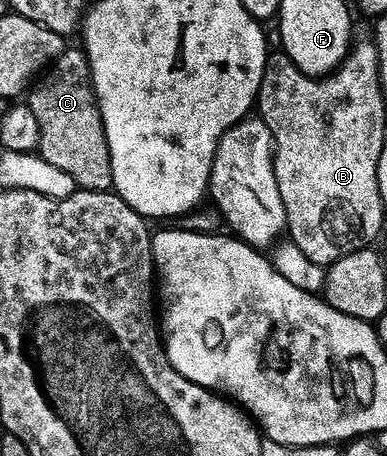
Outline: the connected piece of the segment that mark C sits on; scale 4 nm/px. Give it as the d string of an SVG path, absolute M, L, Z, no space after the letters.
M76 53L76 57L64 55L55 61L48 68L51 70L47 69L38 78L39 86L35 85L30 90L29 104L41 127L38 152L45 163L65 171L66 175L74 179L80 190L110 193L115 188L113 163L99 100L95 94L95 84L91 78L91 64L87 62L86 53Z

